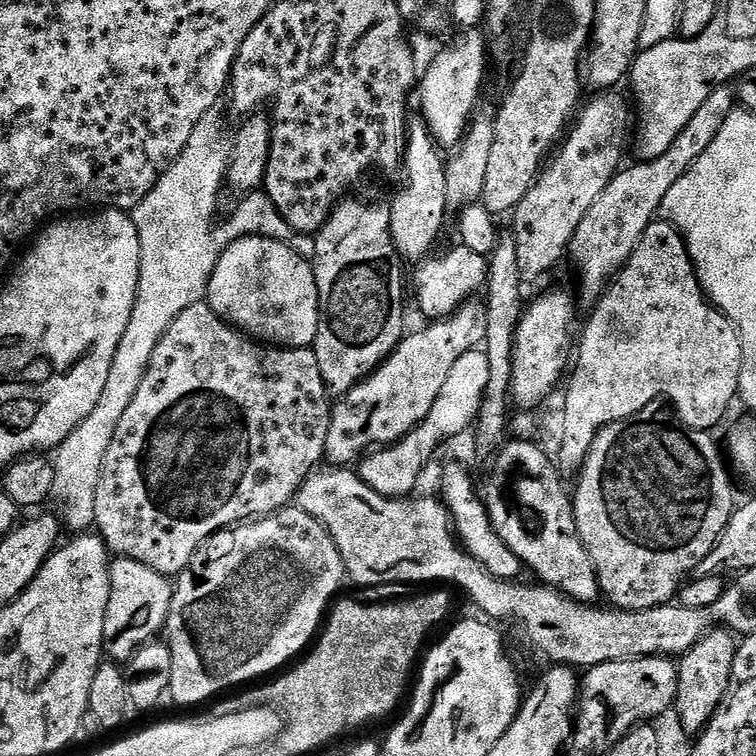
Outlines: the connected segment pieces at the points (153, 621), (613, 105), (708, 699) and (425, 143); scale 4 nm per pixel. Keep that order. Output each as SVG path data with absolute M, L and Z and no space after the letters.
M116 558L111 561L108 573L112 579L110 602L106 610L104 627L104 650L109 661L127 662L143 644L161 635L168 622L168 611L172 601L173 581L142 566L142 562Z
M604 90L595 96L569 129L562 148L551 157L535 183L512 211L512 232L516 244L518 268L530 282L546 273L567 253L574 231L594 204L598 195L618 173L626 140L630 138L632 112L617 91Z
M717 626L707 632L677 663L678 694L675 709L680 716L683 730L689 735L697 735L707 724L709 717L721 702L729 686L730 670L736 653L737 641L728 629Z
M413 119L408 125L408 137L405 140L402 165L403 175L406 174L404 188L389 205L392 244L407 261L418 262L431 253L430 248L437 240L445 218L448 218L445 159L438 151L439 147L427 124L421 119Z

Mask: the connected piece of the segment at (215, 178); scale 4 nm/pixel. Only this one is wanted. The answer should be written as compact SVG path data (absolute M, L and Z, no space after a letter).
M213 110L205 114L200 119L198 126L194 126L194 134L190 134L190 142L182 150L182 154L174 161L172 165L164 171L164 176L154 186L154 190L150 190L150 194L143 200L138 207L131 209L130 215L134 226L138 230L138 242L140 243L140 277L138 278L138 294L136 295L136 301L134 302L134 310L130 314L130 326L126 326L126 334L122 334L122 342L118 342L118 354L114 354L114 366L110 366L110 378L106 378L106 390L102 390L102 398L98 398L98 406L94 406L94 410L90 410L90 414L86 414L86 418L82 421L79 426L73 430L73 432L67 436L66 439L61 442L54 450L54 463L56 469L54 470L54 490L52 496L54 500L60 503L60 512L58 511L59 519L62 521L63 527L68 528L72 531L72 534L80 534L85 530L91 529L96 523L94 518L94 498L98 494L98 482L102 478L102 466L106 462L106 450L110 450L110 442L114 442L114 430L118 430L118 421L122 418L122 414L126 414L126 409L130 407L130 402L134 398L134 394L138 394L138 386L142 382L142 378L146 374L146 370L150 366L150 358L154 358L154 350L158 346L158 342L162 338L162 334L166 334L166 330L170 330L170 326L174 322L174 318L178 318L178 314L182 314L182 310L186 310L190 306L201 303L208 295L208 283L211 280L211 276L214 274L215 266L219 261L220 256L223 254L224 249L234 243L237 239L242 236L269 236L271 239L282 240L285 242L291 241L290 245L298 255L305 258L312 258L316 255L315 243L312 243L309 239L294 236L294 230L290 227L287 221L284 220L281 213L272 205L272 200L263 191L257 190L251 194L245 195L244 200L236 209L232 212L232 217L225 222L221 228L215 228L212 223L216 220L216 203L220 200L220 187L223 189L226 184L226 177L228 174L228 161L232 154L232 144L230 143L230 132L224 129L224 120L219 116L219 111Z

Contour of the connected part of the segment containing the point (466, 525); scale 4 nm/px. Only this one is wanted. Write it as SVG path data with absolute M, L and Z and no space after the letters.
M456 464L450 465L440 480L440 492L444 507L450 510L451 519L454 521L455 535L464 551L476 559L491 576L500 579L517 579L520 570L522 571L521 560L507 548L502 538L492 528L488 511L474 487L474 480L472 484L471 478L468 477L467 470L459 468Z

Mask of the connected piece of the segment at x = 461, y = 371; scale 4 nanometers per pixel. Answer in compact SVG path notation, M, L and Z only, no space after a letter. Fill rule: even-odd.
M472 349L462 354L458 361L454 362L446 383L439 391L434 406L430 408L427 416L419 425L411 429L399 442L383 448L369 451L358 464L358 475L364 484L371 488L377 487L379 493L386 497L407 497L411 492L424 468L433 458L436 450L446 441L468 431L475 425L475 420L480 414L481 402L485 394L490 375L488 356L483 349ZM378 468L385 468L386 476L380 481Z

